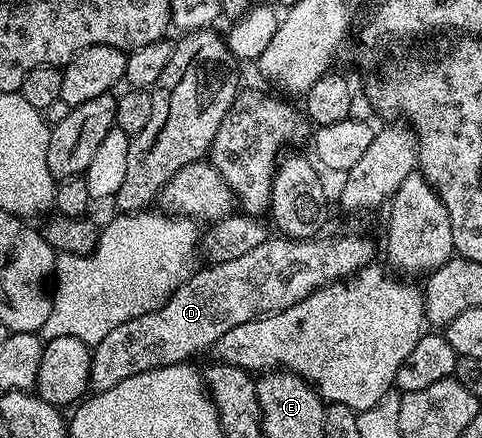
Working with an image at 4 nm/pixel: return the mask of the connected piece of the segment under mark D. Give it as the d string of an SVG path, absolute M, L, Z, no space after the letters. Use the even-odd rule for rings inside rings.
M270 235L264 243L260 243L260 247L256 247L253 251L247 251L245 255L239 255L236 259L228 259L227 261L219 261L211 264L210 269L202 269L199 273L194 273L190 278L183 280L181 284L175 288L162 306L156 311L140 315L136 319L128 319L128 323L120 323L120 327L116 327L116 331L108 331L108 335L104 335L104 339L100 339L100 343L93 346L90 354L90 389L94 393L103 393L112 387L116 387L116 383L124 383L124 379L128 379L132 375L140 375L144 371L152 371L158 369L162 365L180 365L191 360L190 353L198 353L209 350L222 336L224 331L232 331L232 327L240 327L240 323L248 323L256 320L257 317L269 317L271 313L279 313L288 307L292 307L296 303L300 303L304 299L308 299L308 295L312 295L317 289L323 289L326 285L330 285L333 281L340 281L361 271L365 265L371 264L375 260L374 245L366 237L326 237L327 235L319 235L309 241L294 241L290 237L281 235Z

